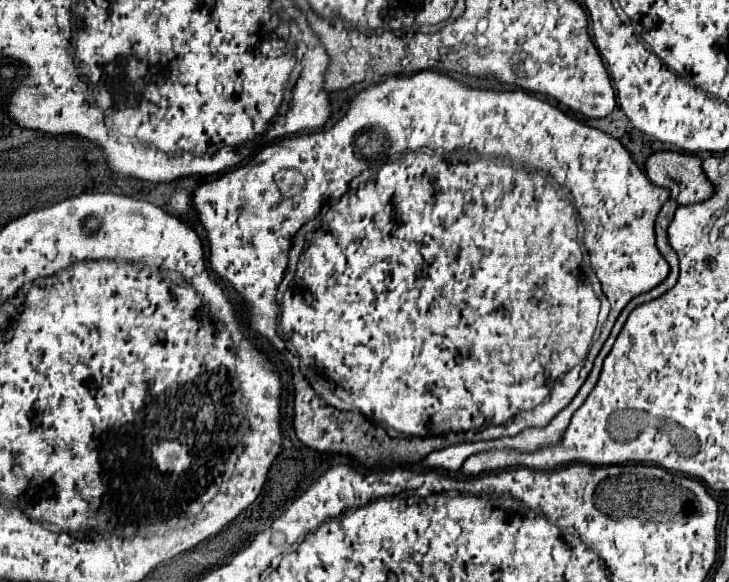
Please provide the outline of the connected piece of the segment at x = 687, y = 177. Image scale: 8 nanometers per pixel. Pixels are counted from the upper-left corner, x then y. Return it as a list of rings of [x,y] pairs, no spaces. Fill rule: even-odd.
[[[651,153],[647,157],[647,177],[653,185],[667,189],[679,205],[705,201],[713,193],[713,185],[701,169],[701,159],[691,153]]]

